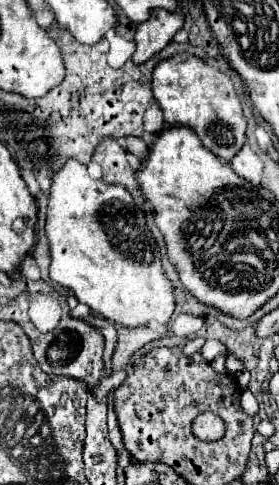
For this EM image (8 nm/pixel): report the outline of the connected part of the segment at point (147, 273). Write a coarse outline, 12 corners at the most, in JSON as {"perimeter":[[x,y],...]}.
{"perimeter":[[52,174],[50,278],[122,326],[164,324],[162,240],[126,188]]}

